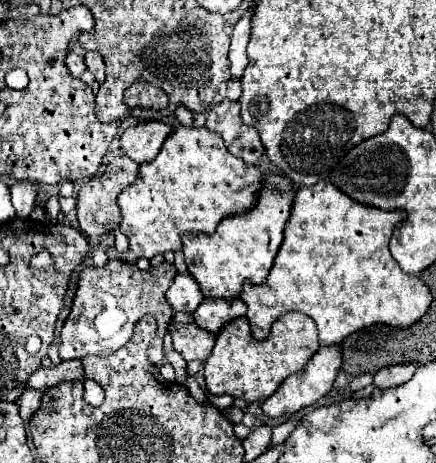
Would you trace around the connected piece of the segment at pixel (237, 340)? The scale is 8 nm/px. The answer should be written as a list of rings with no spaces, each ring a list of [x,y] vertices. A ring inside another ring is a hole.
[[[288,311],[282,315],[270,329],[270,335],[262,341],[254,339],[250,333],[250,325],[246,317],[232,319],[216,333],[216,343],[210,357],[204,363],[206,387],[212,395],[232,395],[242,397],[244,401],[264,401],[268,399],[276,387],[292,373],[300,371],[306,361],[318,351],[318,329],[308,319],[308,315],[300,315],[298,311]]]

